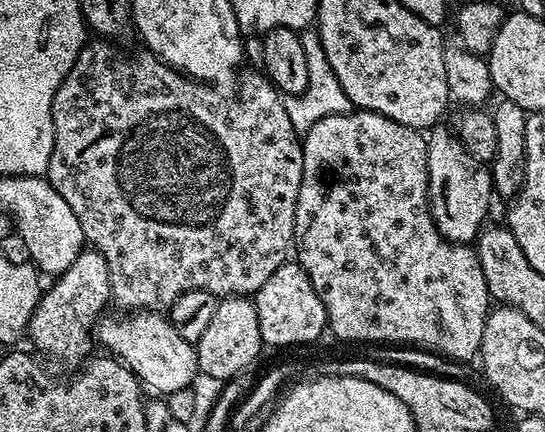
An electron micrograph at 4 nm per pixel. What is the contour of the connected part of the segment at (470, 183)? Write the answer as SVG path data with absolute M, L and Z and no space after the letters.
M436 127L427 134L426 140L428 146L426 147L426 171L428 172L428 206L432 212L432 218L436 220L436 226L438 231L447 241L455 241L459 245L466 245L477 240L478 234L481 232L484 220L488 217L488 208L491 207L492 201L494 202L494 194L492 192L492 174L490 172L489 166L483 161L479 161L478 158L475 158L470 151L464 149L463 143L458 138L455 132L450 131L447 133L446 130L440 129L441 127Z

